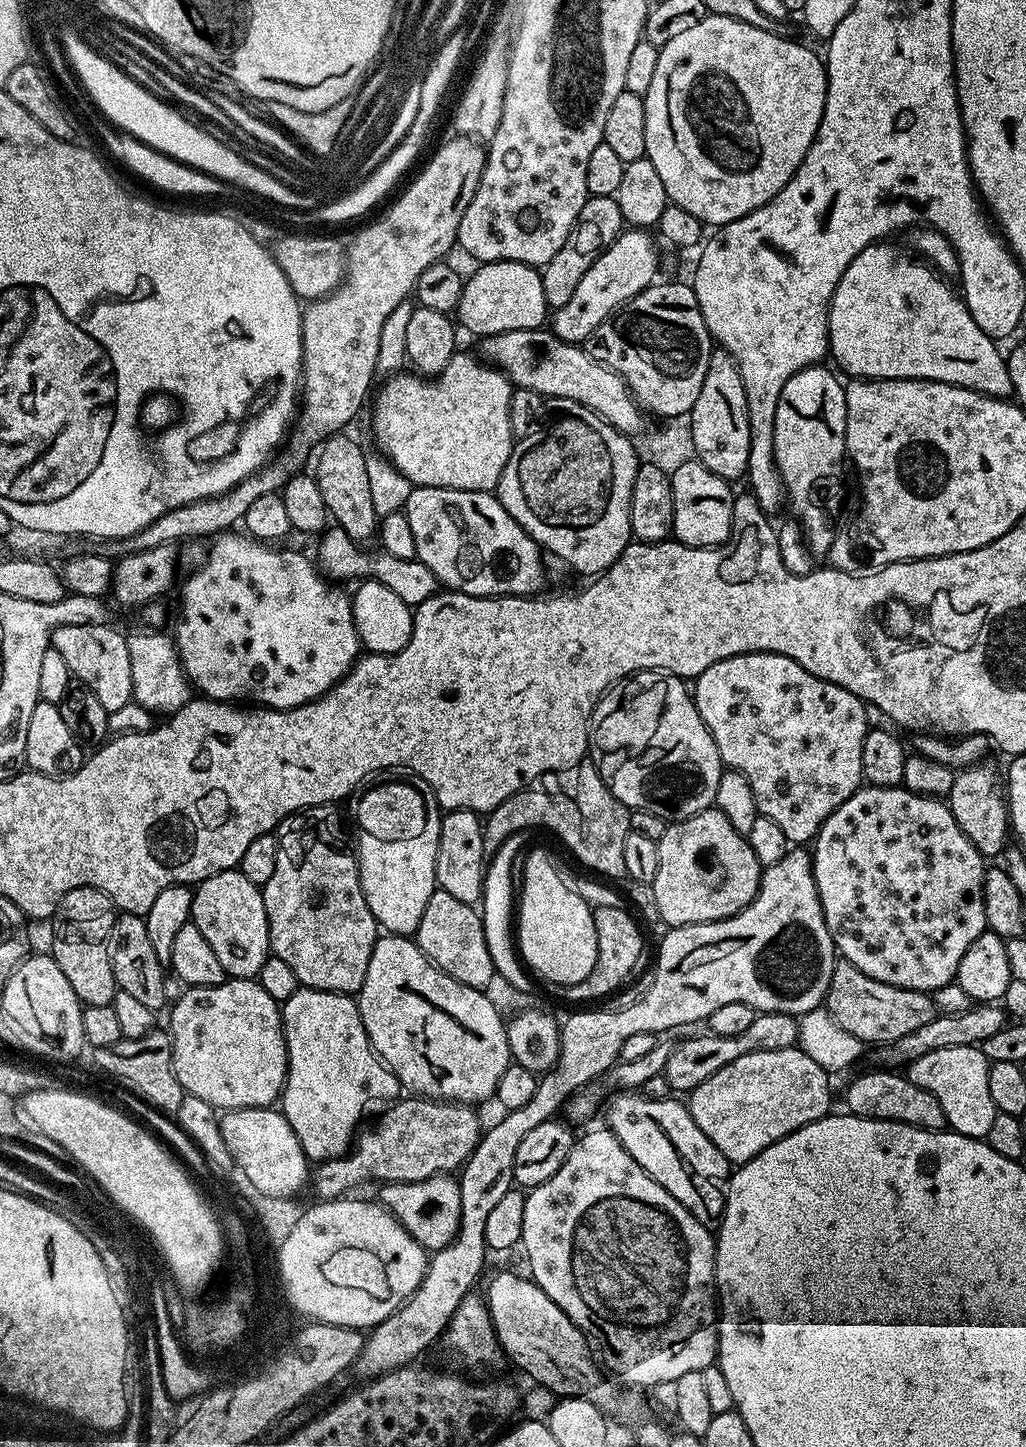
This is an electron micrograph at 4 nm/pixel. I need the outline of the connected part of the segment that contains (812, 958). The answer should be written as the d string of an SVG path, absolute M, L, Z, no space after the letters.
M793 847L782 858L782 862L774 862L774 866L764 868L760 873L760 888L756 897L738 914L725 920L715 920L705 924L683 924L680 928L669 927L668 933L660 940L660 953L654 956L656 973L652 976L652 985L637 998L633 1004L625 1008L604 1008L601 1012L572 1012L560 1024L560 1057L556 1065L543 1073L536 1081L534 1095L530 1102L518 1106L518 1110L504 1112L501 1120L492 1129L485 1131L472 1157L459 1169L460 1186L460 1225L456 1237L442 1250L431 1253L428 1257L428 1269L422 1278L420 1288L404 1304L394 1310L390 1318L386 1318L367 1333L364 1349L356 1361L355 1371L365 1372L365 1377L381 1376L393 1368L411 1365L432 1343L443 1337L448 1328L454 1310L473 1291L476 1279L484 1268L484 1252L486 1253L486 1218L498 1206L498 1202L507 1192L513 1191L514 1154L522 1138L534 1130L534 1126L542 1126L542 1122L553 1119L556 1111L567 1105L573 1094L579 1093L583 1084L605 1075L613 1064L620 1060L622 1042L633 1034L663 1034L671 1028L680 1028L683 1024L696 1024L707 1021L718 1006L726 1006L726 1002L746 1002L746 1006L755 1008L757 1013L781 1012L794 1017L805 1016L825 1003L830 978L838 963L836 944L832 941L830 930L826 926L826 918L822 910L822 902L818 898L818 886L814 882L811 855L803 847Z

